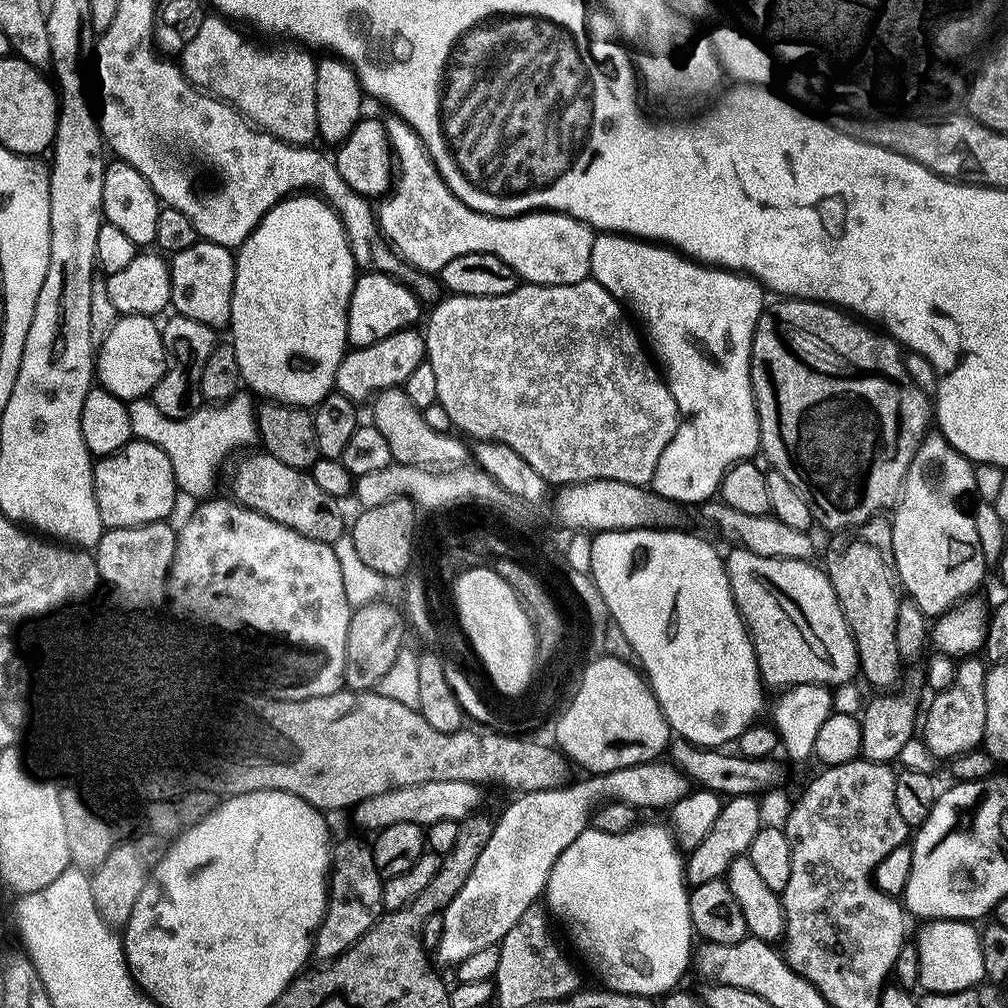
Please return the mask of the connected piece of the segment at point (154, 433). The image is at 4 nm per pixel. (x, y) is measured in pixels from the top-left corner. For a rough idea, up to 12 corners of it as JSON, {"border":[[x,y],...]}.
{"border":[[253,397],[166,418],[131,401],[135,439],[158,446],[181,493],[213,495],[220,467],[258,440]]}

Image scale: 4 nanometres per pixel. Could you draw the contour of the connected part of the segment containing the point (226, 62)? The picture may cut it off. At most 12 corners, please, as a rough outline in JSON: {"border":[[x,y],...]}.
{"border":[[209,15],[180,56],[200,90],[288,144],[319,135],[317,61]]}

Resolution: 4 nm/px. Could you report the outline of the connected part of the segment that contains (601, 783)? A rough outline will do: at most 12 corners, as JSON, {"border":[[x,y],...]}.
{"border":[[668,762],[525,793],[443,913],[440,963],[499,947],[609,803],[670,810]]}

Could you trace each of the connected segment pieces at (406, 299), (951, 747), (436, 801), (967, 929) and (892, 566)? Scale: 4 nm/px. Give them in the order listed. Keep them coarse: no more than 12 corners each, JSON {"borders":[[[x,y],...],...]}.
{"borders":[[[382,272],[356,281],[348,342],[369,348],[407,332],[422,301]],[[964,658],[935,693],[924,744],[951,762],[986,738],[983,659]],[[468,782],[399,788],[354,810],[378,834],[463,822],[483,808]],[[934,920],[918,939],[920,983],[941,996],[985,983],[981,933]],[[864,524],[826,571],[863,679],[892,688],[906,599],[892,525]]]}

